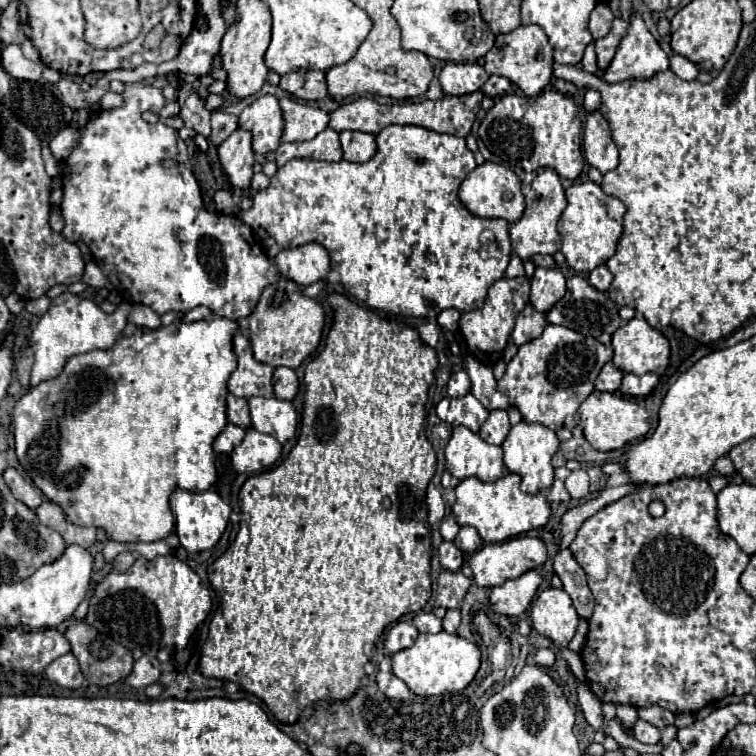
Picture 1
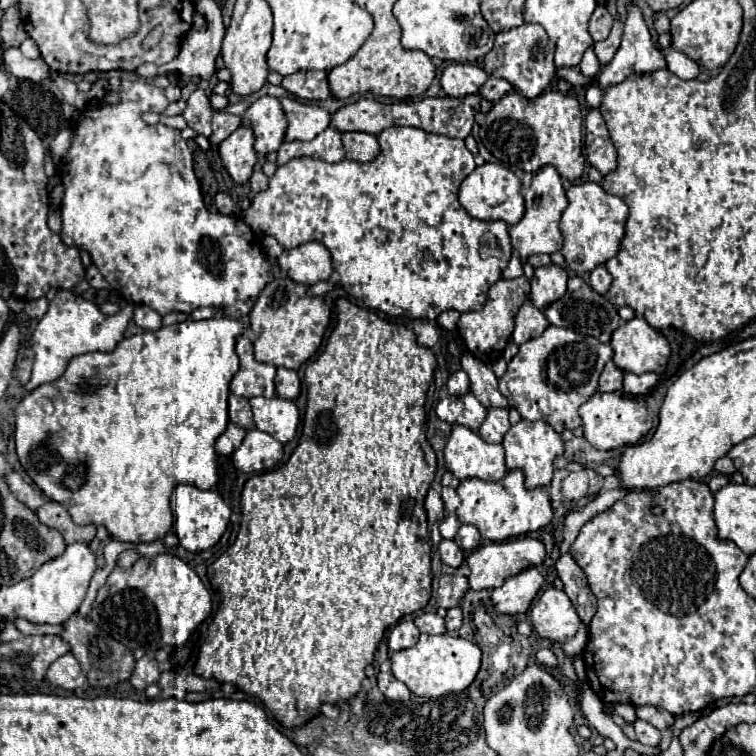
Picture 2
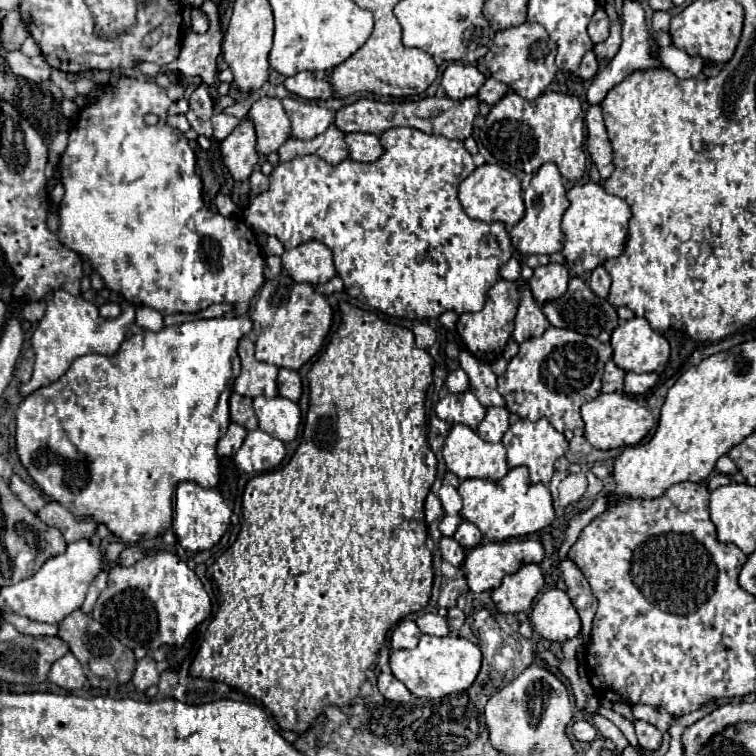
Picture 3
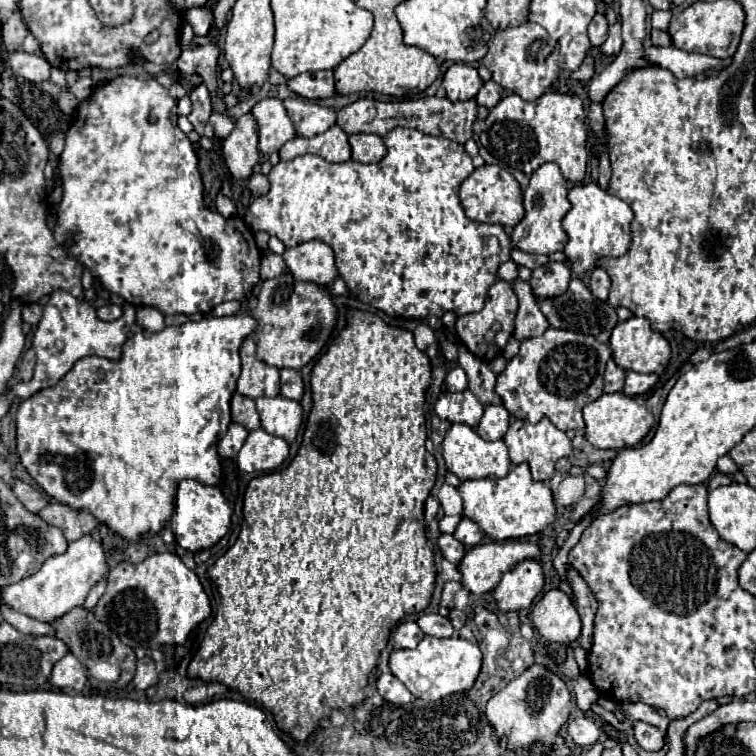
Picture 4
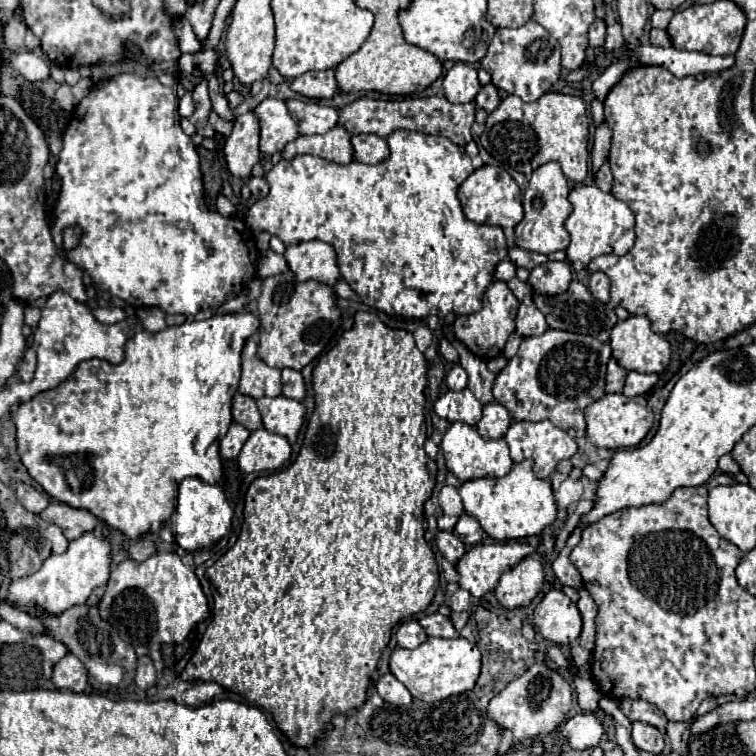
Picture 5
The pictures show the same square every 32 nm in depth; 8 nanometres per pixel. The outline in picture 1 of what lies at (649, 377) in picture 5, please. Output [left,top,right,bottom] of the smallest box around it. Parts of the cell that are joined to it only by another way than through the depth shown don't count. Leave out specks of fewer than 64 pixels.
[620,374,660,398]

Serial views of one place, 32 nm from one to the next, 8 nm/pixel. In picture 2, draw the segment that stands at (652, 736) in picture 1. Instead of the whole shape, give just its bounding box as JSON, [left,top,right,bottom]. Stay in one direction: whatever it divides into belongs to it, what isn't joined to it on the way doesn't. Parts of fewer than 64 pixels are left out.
[634,720,660,746]

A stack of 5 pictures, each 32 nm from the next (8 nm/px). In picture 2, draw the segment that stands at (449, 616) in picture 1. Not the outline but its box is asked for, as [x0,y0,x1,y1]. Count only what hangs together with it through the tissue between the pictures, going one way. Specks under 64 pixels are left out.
[446,606,464,634]

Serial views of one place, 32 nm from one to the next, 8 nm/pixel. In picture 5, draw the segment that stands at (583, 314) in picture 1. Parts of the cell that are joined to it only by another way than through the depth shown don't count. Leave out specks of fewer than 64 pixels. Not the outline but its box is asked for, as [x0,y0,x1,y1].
[532,280,618,336]

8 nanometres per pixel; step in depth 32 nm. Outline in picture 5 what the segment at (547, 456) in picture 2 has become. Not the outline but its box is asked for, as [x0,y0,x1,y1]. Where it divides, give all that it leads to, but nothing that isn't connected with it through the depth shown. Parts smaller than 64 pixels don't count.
[504,420,578,478]

